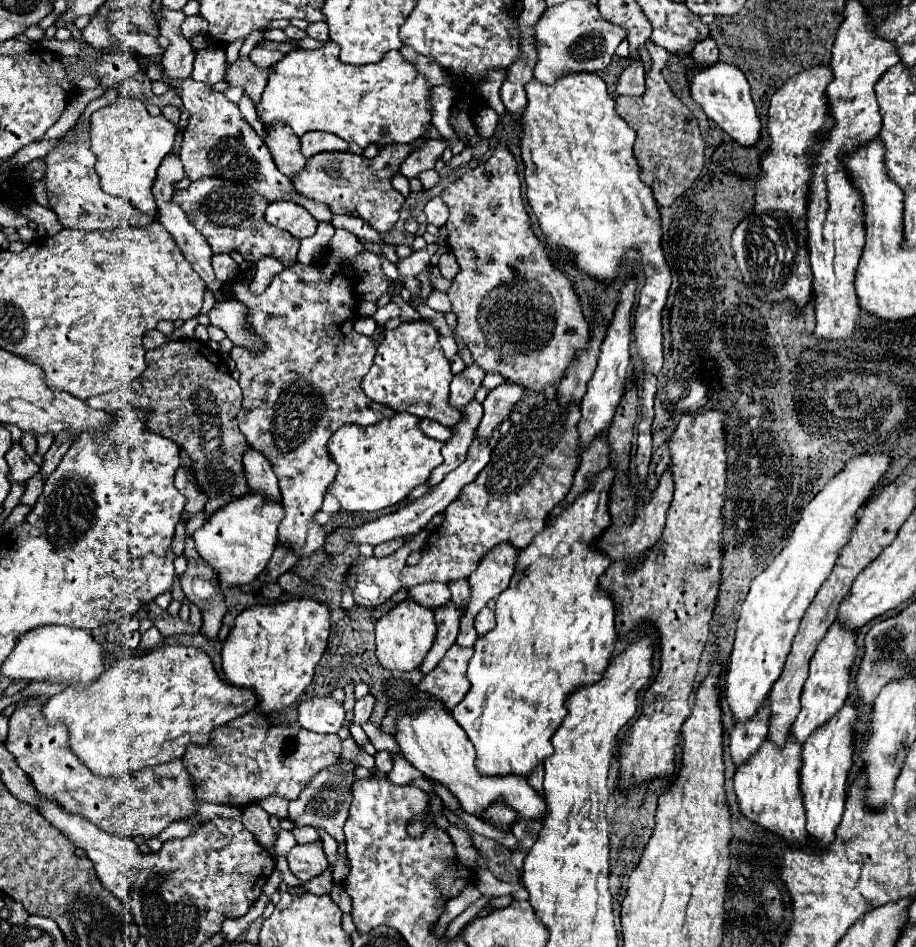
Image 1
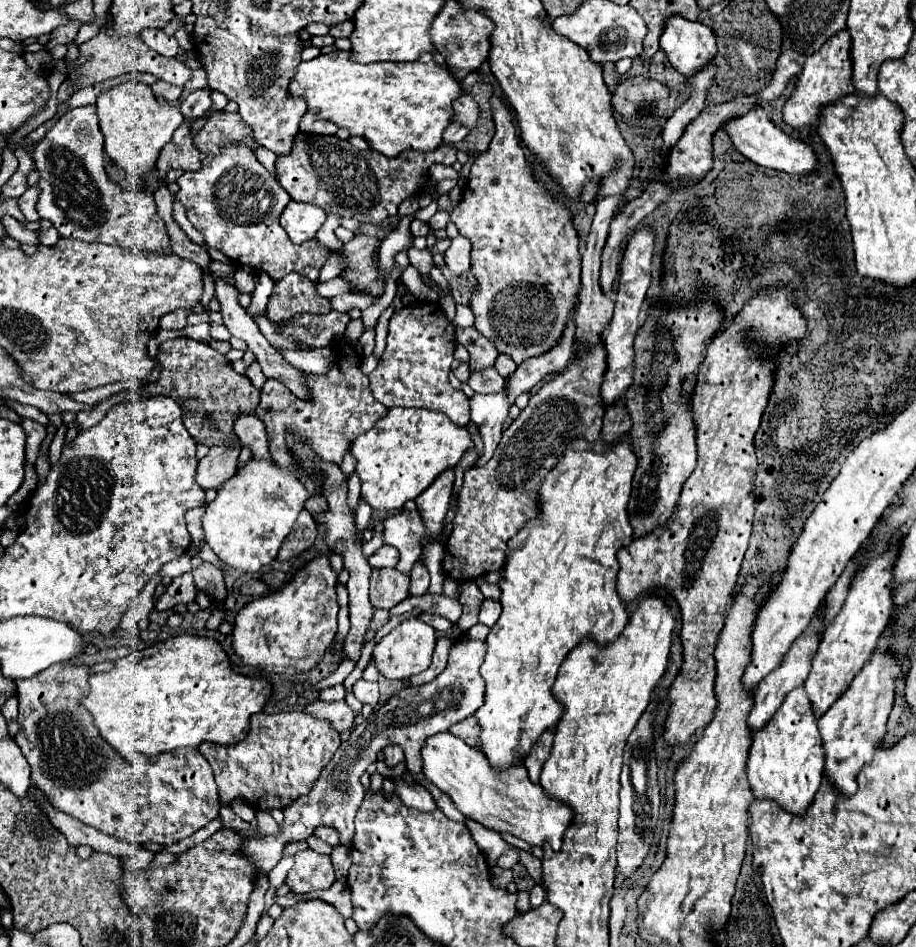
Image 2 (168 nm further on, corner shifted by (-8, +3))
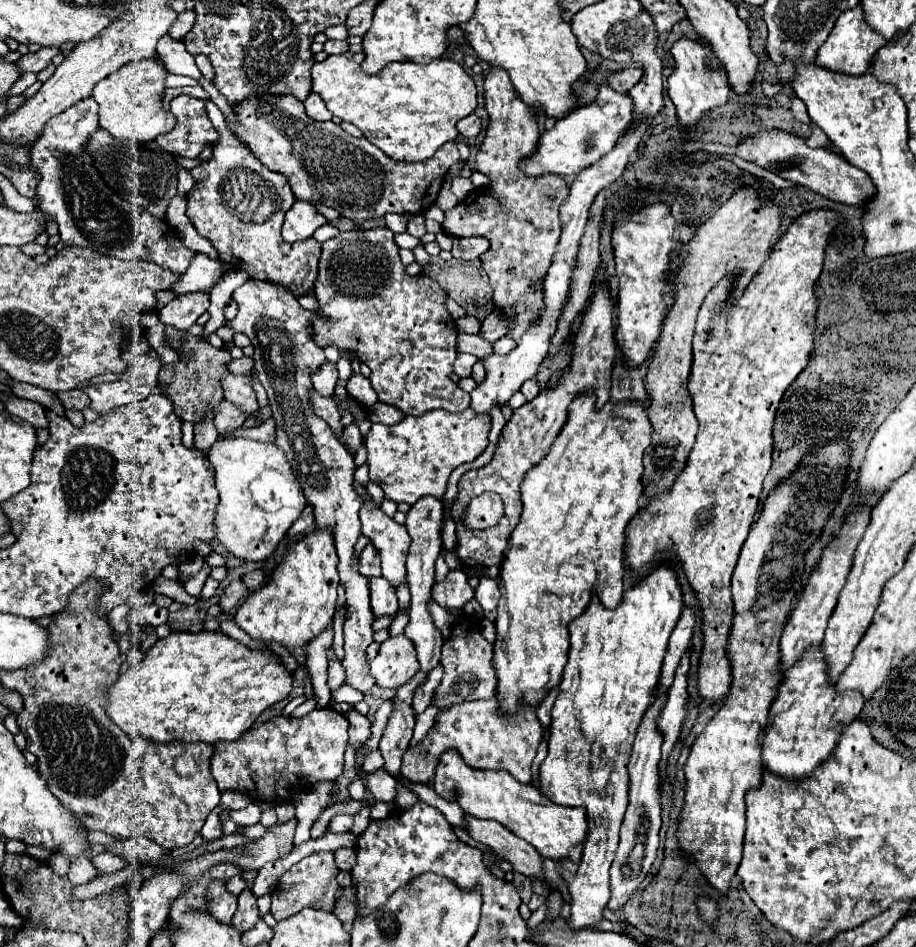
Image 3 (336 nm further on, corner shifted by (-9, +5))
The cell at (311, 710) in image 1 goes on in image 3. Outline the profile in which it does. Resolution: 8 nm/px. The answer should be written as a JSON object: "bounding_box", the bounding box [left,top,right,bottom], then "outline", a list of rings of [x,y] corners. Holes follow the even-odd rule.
{"bounding_box":[344,709,370,749],"outline":[[[356,709],[346,711],[344,717],[350,723],[350,731],[348,731],[350,733],[350,743],[354,745],[354,749],[358,749],[358,743],[362,743],[370,737],[370,721],[362,713],[358,713]]]}

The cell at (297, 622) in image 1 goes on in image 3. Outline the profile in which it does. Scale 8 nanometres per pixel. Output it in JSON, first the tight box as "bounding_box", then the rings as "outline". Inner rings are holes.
{"bounding_box":[236,531,338,647],"outline":[[[314,531],[306,535],[302,541],[288,547],[284,561],[276,567],[270,581],[256,589],[236,611],[236,625],[244,629],[256,641],[278,641],[284,647],[306,647],[312,639],[316,639],[330,623],[336,611],[336,589],[338,589],[338,555],[334,555],[334,539],[330,539],[330,531]]]}

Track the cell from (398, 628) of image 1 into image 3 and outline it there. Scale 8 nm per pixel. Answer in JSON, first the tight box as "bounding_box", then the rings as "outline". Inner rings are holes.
{"bounding_box":[370,633,420,689],"outline":[[[404,633],[380,643],[378,655],[370,663],[370,673],[380,687],[398,689],[418,671],[420,661],[416,657],[416,647]]]}

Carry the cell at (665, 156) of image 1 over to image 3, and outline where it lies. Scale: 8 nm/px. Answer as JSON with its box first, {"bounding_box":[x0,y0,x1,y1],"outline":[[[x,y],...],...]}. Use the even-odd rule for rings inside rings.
{"bounding_box":[608,67,642,95],"outline":[[[628,67],[628,69],[622,69],[622,71],[614,73],[614,75],[610,75],[610,77],[608,77],[608,83],[610,83],[610,87],[612,87],[614,91],[626,95],[640,79],[642,79],[642,69]]]}

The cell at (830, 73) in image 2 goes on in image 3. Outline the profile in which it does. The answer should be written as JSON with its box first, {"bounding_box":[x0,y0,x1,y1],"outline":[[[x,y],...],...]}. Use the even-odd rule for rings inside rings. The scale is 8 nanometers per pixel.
{"bounding_box":[816,7,886,75],"outline":[[[858,7],[842,13],[838,19],[836,19],[836,25],[834,29],[830,31],[828,39],[824,41],[824,45],[818,49],[818,55],[816,55],[816,63],[828,71],[834,71],[834,73],[840,73],[840,75],[864,75],[870,67],[870,61],[874,57],[874,53],[884,47],[886,41],[884,39],[878,39],[878,35],[874,35],[866,23],[862,23],[862,11],[858,11]]]}

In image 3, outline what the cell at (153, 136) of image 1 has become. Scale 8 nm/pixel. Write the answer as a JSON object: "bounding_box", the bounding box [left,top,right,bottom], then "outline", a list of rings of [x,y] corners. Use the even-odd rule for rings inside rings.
{"bounding_box":[92,59,176,143],"outline":[[[144,59],[128,63],[126,67],[114,71],[114,75],[102,79],[92,91],[92,97],[100,105],[98,109],[100,127],[106,129],[116,139],[130,139],[144,143],[154,141],[158,135],[168,133],[176,125],[176,117],[162,109],[166,75],[168,71],[162,65],[158,65],[156,59]]]}

